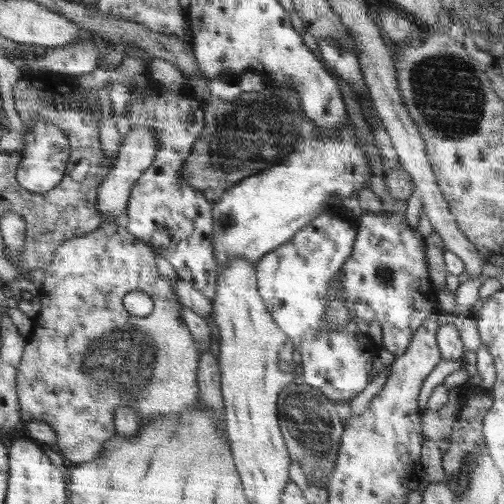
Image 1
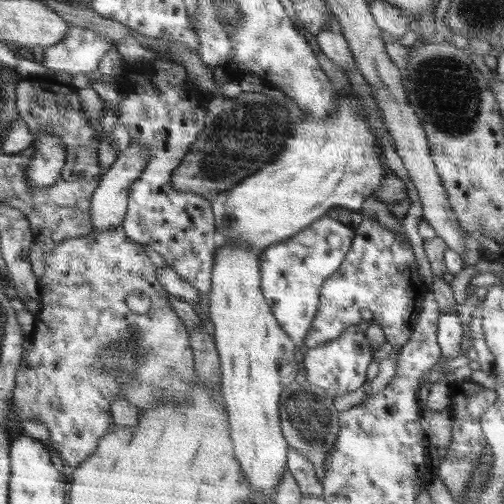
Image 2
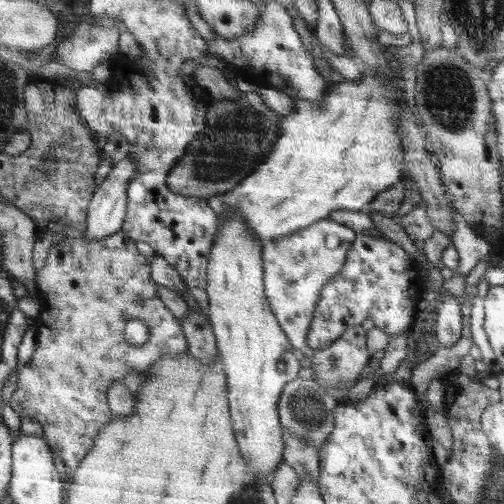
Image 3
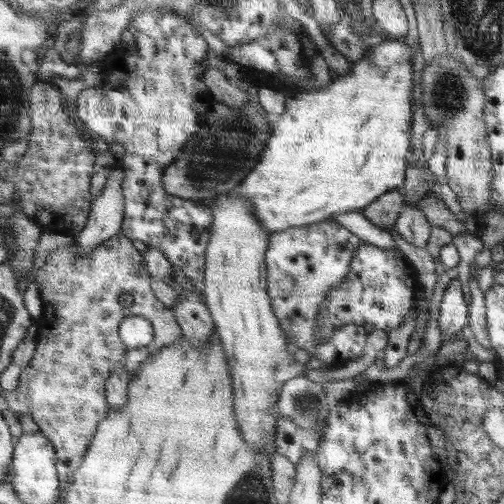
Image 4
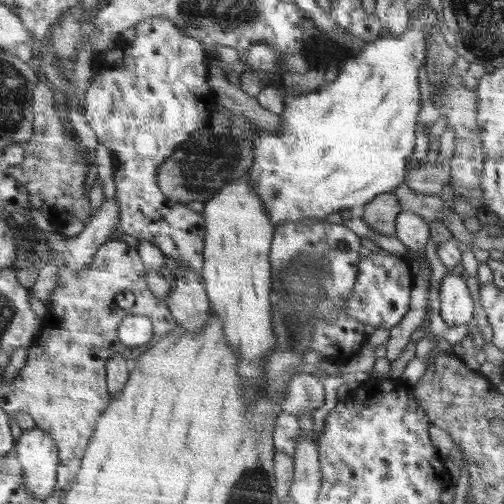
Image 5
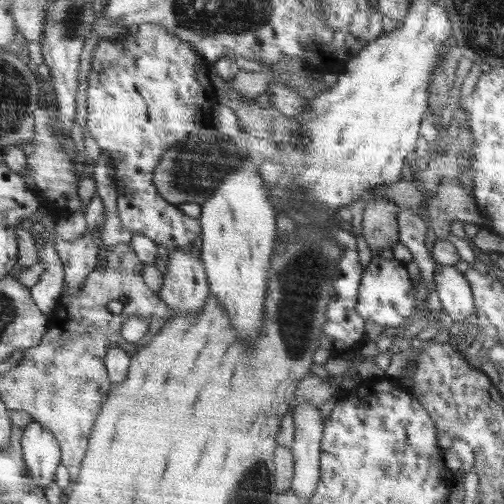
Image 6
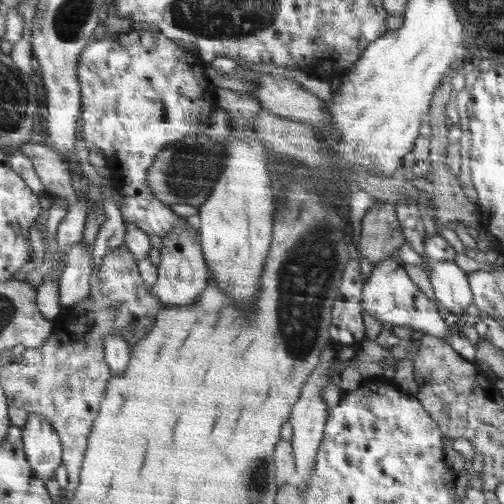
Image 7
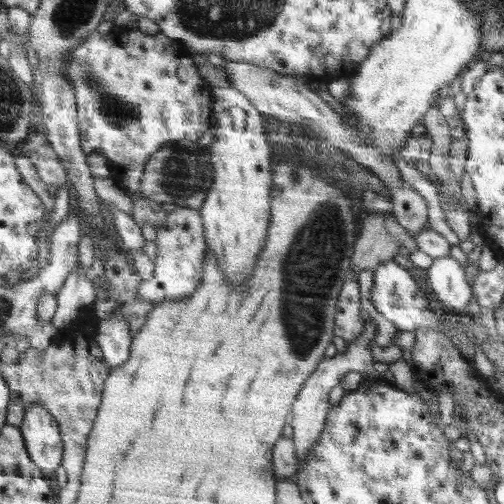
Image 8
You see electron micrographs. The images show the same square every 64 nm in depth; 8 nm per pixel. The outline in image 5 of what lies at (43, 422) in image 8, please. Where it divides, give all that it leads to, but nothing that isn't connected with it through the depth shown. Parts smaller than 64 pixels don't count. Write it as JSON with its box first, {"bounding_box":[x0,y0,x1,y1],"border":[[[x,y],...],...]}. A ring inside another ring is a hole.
{"bounding_box":[17,428,61,502],"border":[[[43,428],[27,430],[17,444],[17,460],[23,468],[25,488],[43,502],[53,496],[57,488],[57,466],[61,464],[57,446],[55,438]]]}

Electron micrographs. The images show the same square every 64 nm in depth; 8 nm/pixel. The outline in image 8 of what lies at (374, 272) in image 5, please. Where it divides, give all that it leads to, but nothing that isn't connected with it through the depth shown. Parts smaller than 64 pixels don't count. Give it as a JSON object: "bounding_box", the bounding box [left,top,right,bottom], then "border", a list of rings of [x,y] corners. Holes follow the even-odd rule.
{"bounding_box":[371,260,473,358],"border":[[[389,260],[385,264],[381,264],[377,270],[373,270],[373,286],[371,286],[371,302],[373,308],[387,318],[399,332],[415,332],[417,328],[433,328],[433,330],[441,330],[445,334],[445,338],[453,340],[455,348],[463,354],[463,358],[471,358],[473,356],[473,344],[471,340],[465,338],[465,334],[457,328],[457,326],[445,326],[441,322],[441,318],[437,318],[433,314],[433,310],[429,308],[429,300],[425,296],[419,294],[421,288],[417,288],[417,284],[411,280],[411,276],[405,272],[405,268],[397,266],[395,260]]]}

